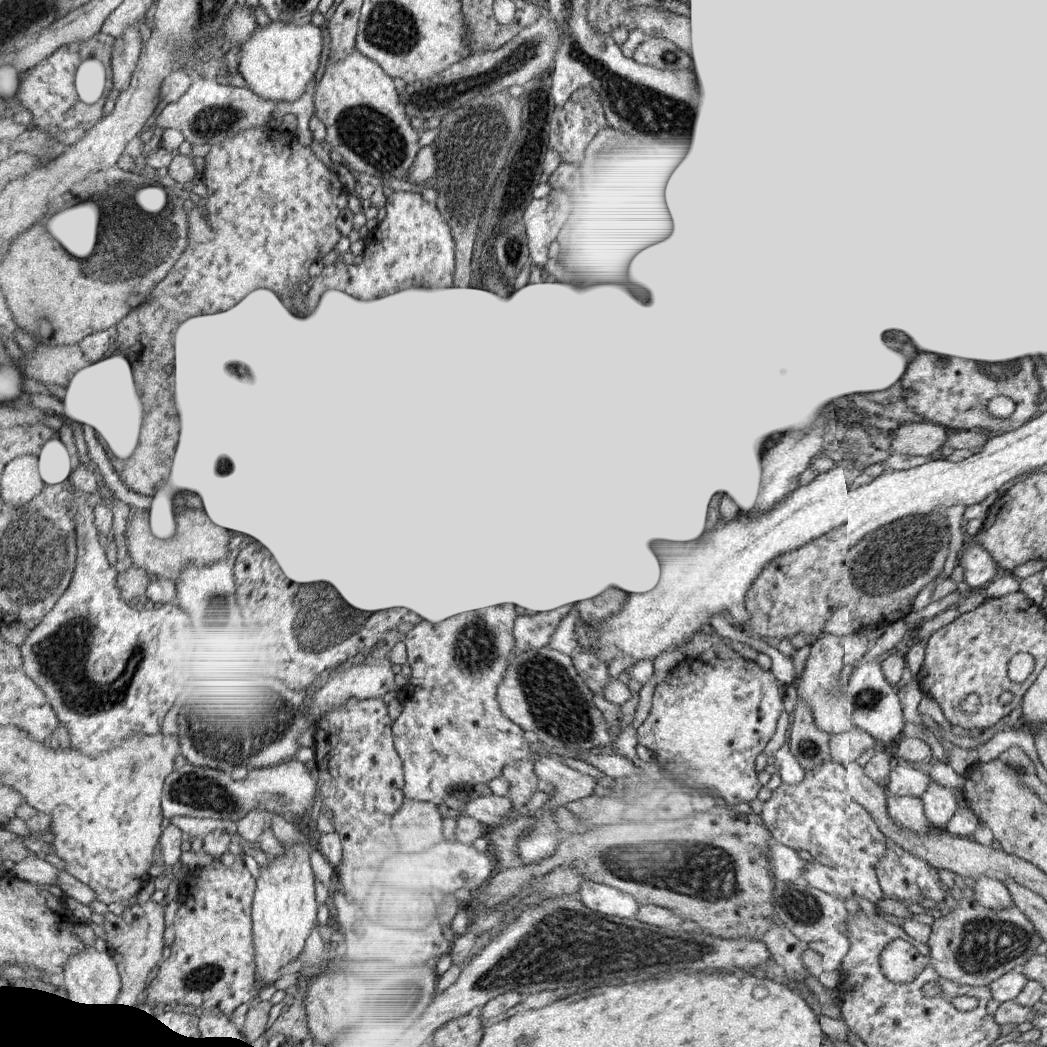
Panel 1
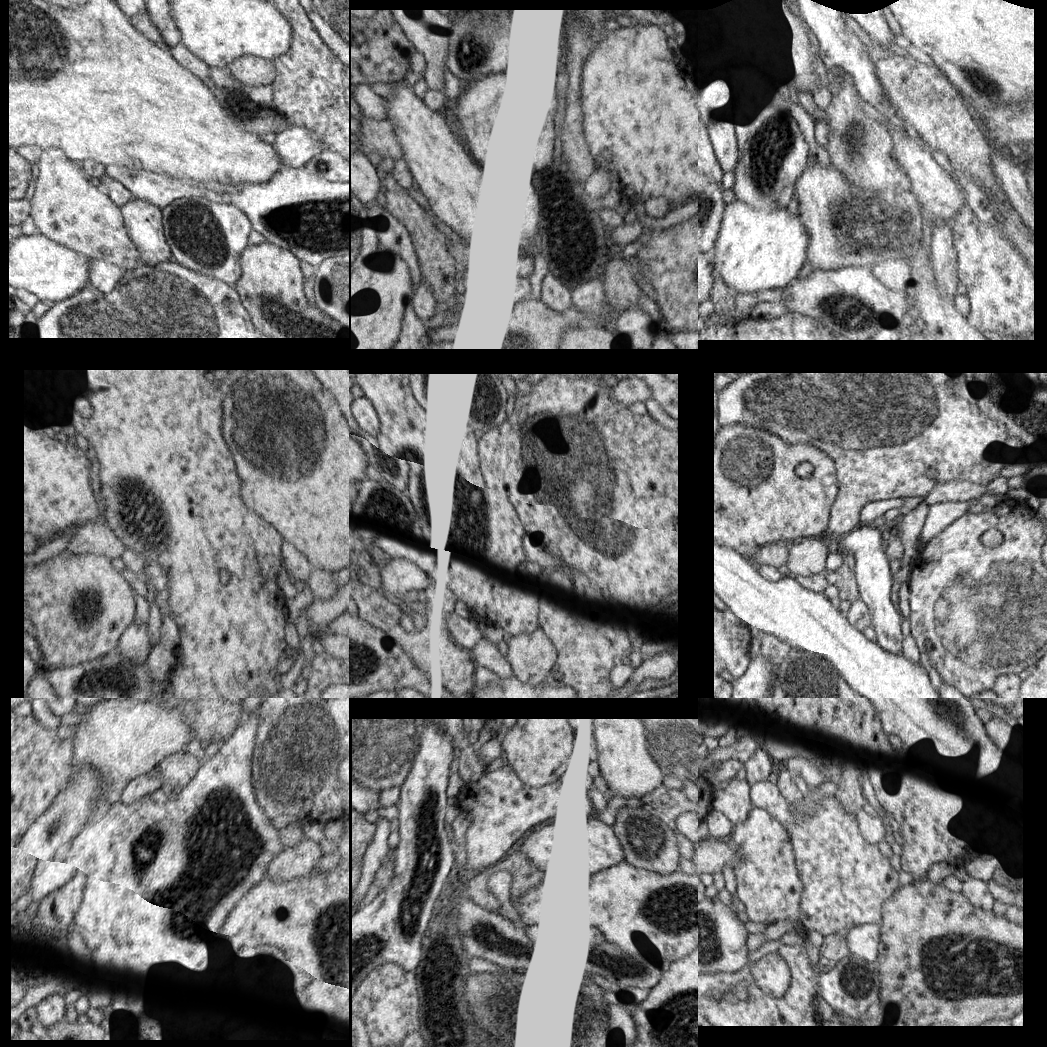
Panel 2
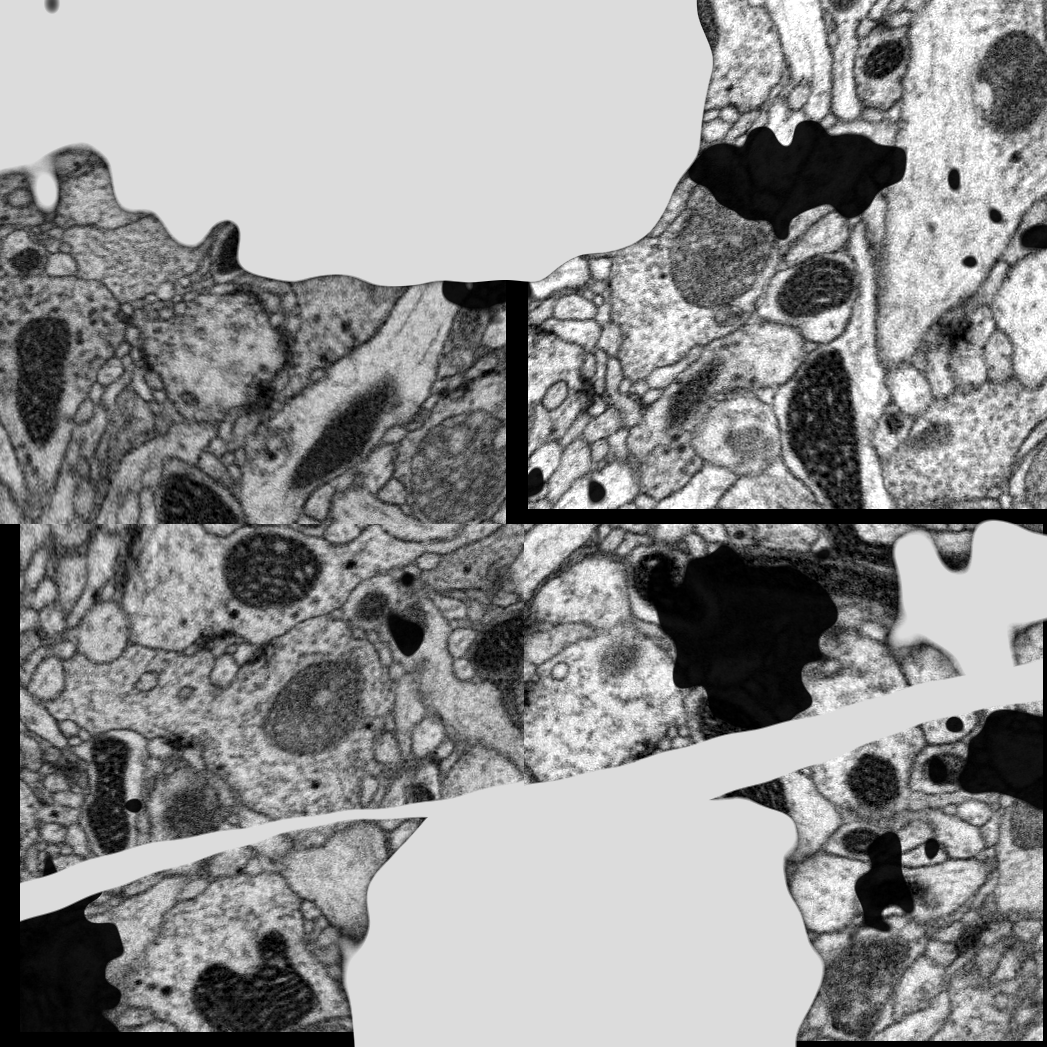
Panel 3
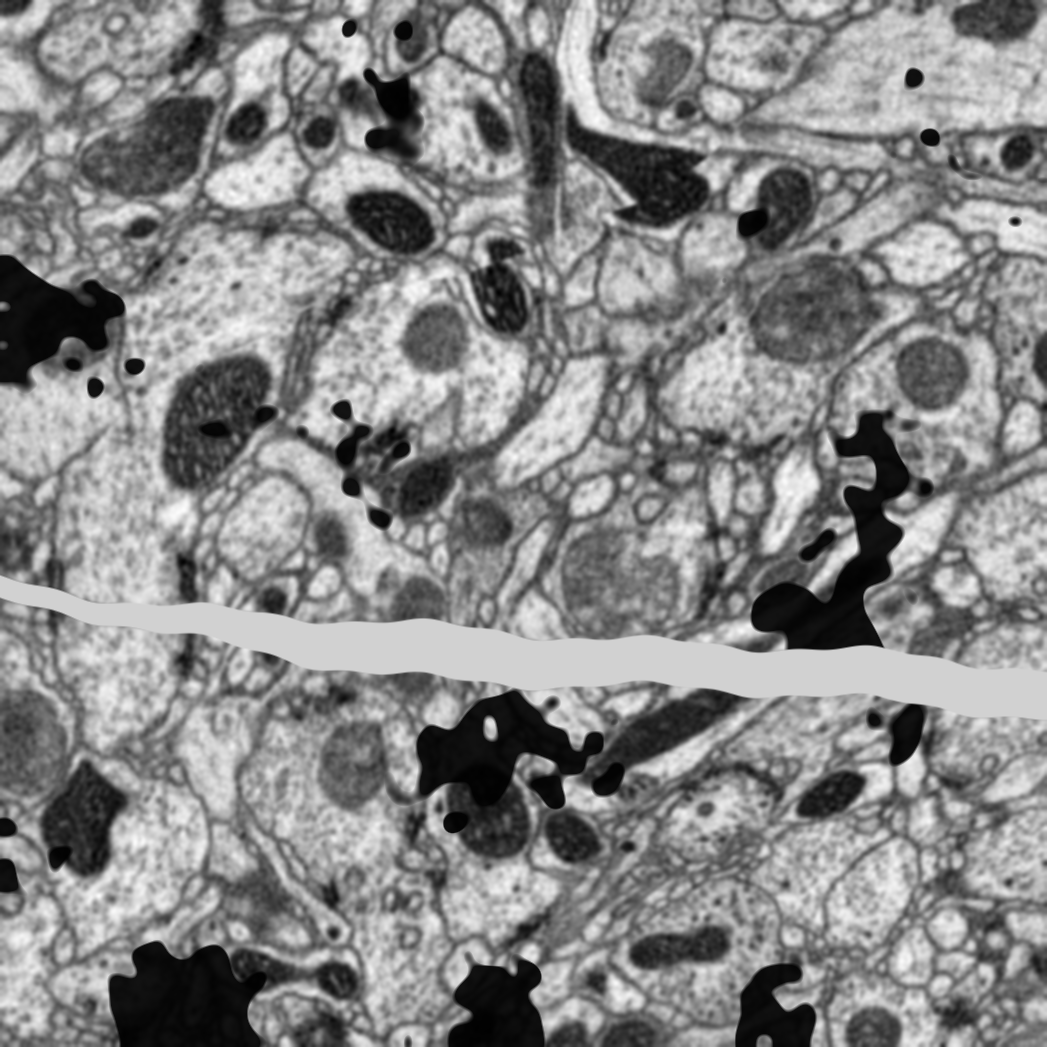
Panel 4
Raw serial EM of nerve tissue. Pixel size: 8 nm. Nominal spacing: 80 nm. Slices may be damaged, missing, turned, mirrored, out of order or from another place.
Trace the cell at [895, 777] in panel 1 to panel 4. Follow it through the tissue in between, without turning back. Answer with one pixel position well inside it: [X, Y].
[811, 854]

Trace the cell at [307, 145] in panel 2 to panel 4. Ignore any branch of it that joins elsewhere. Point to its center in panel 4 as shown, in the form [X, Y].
[721, 106]

